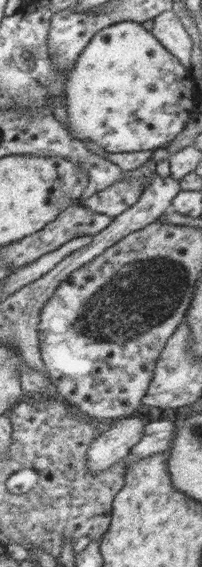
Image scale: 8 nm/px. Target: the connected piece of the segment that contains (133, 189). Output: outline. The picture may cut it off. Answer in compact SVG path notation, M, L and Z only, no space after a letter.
M145 162L137 169L127 172L127 179L115 182L104 190L78 202L84 208L90 208L96 214L107 214L116 218L134 206L143 193L142 178L151 176L150 170L146 171L152 164Z

